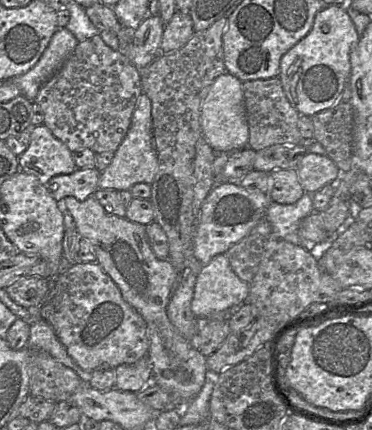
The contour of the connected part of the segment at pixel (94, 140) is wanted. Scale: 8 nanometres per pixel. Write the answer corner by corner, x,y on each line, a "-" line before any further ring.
97,34
78,43
62,66
42,85
33,102
39,104
44,113
43,124
71,152
90,149
94,153
115,153
130,128
132,115
142,92
140,69
122,51
107,46
100,34

